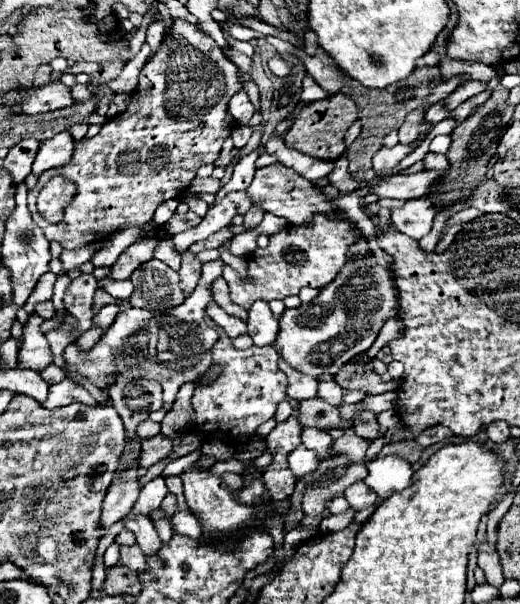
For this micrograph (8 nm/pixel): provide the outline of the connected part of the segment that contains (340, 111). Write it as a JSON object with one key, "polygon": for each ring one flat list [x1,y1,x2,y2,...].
{"polygon":[[334,94,334,96,328,96,324,100,318,100,318,102,304,106,300,110,300,116,294,120,292,128,284,136,284,142,288,148,300,150,300,152,310,154,314,158,338,160,346,150,344,134,356,120,358,120,358,108,356,108,354,100,344,94]]}

